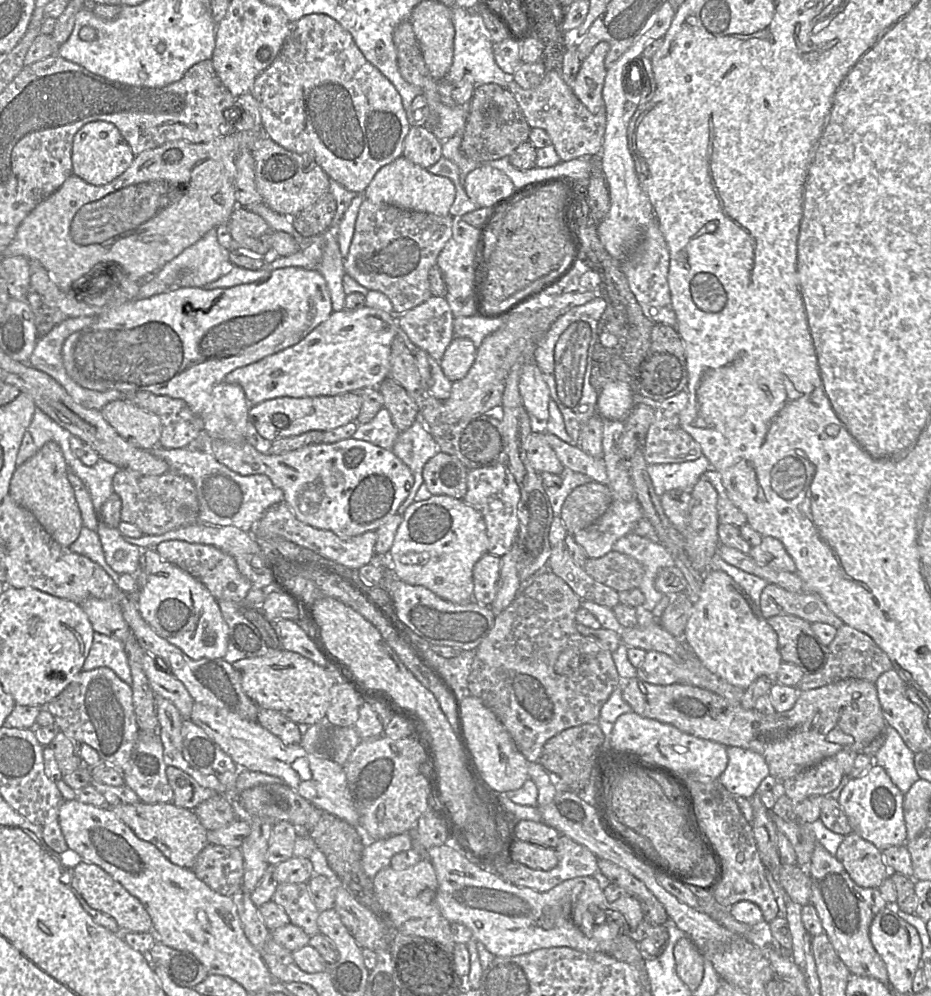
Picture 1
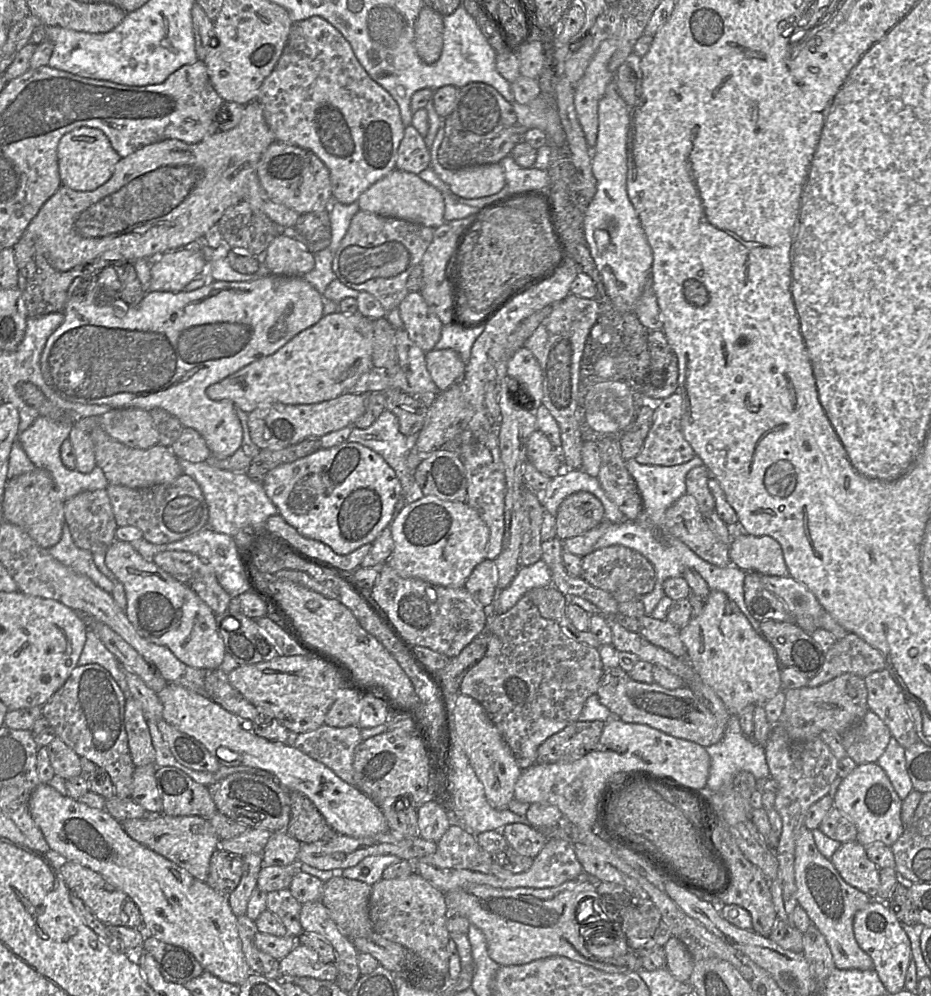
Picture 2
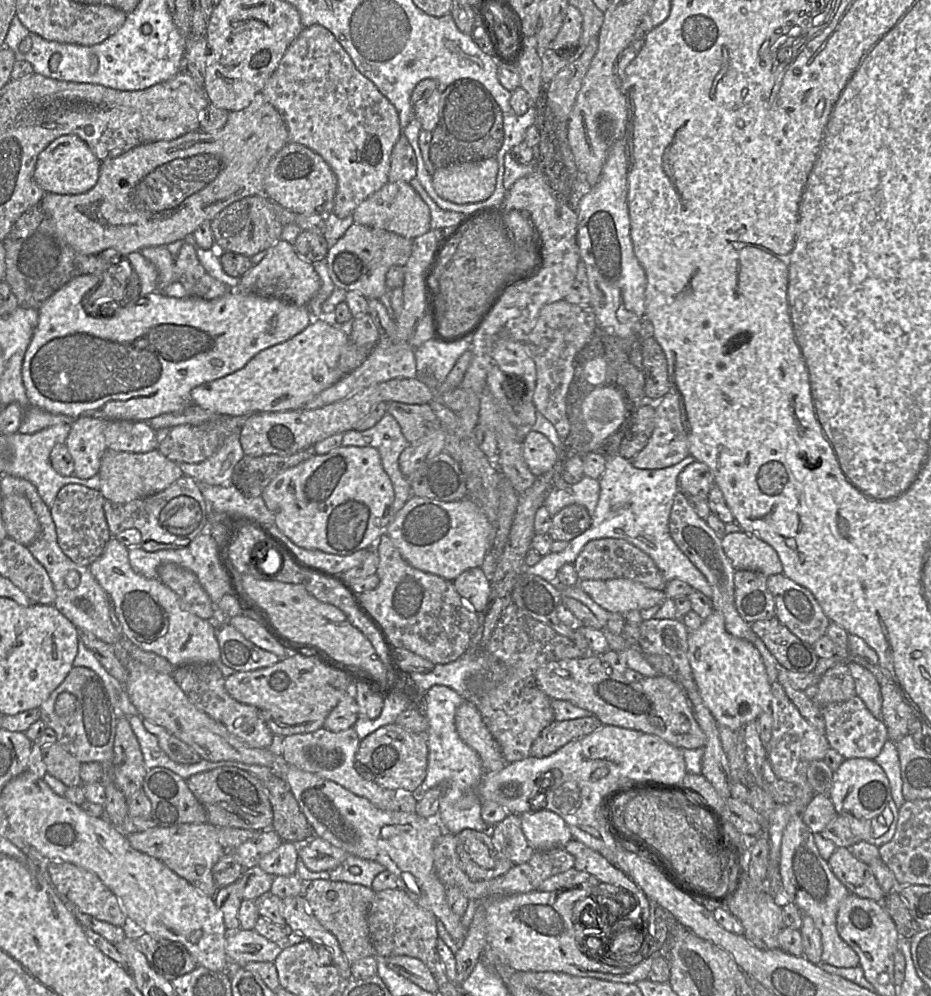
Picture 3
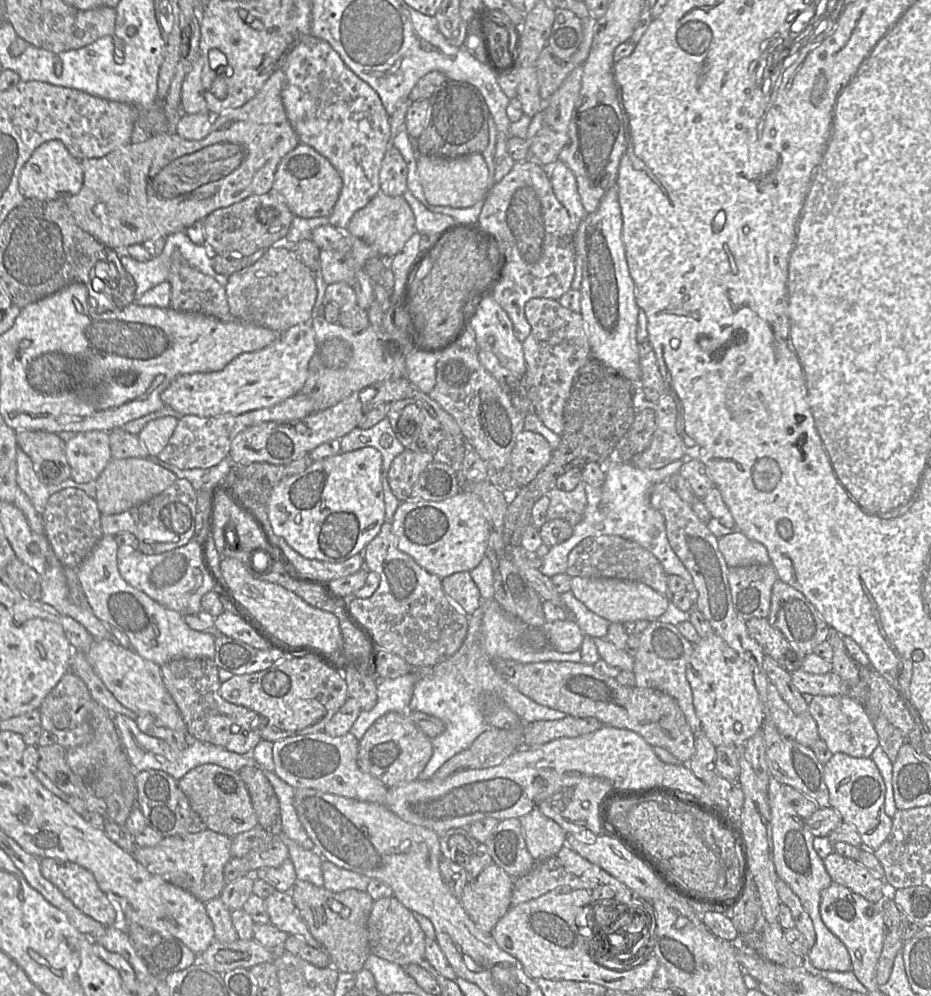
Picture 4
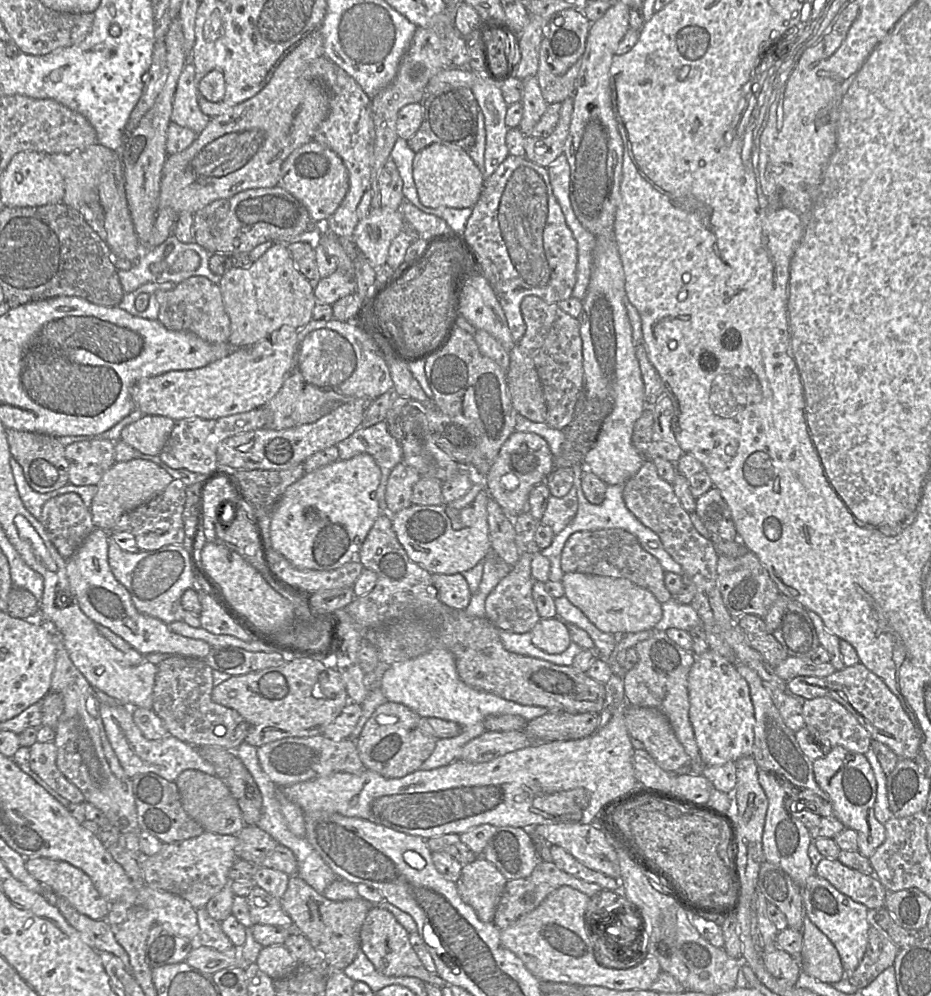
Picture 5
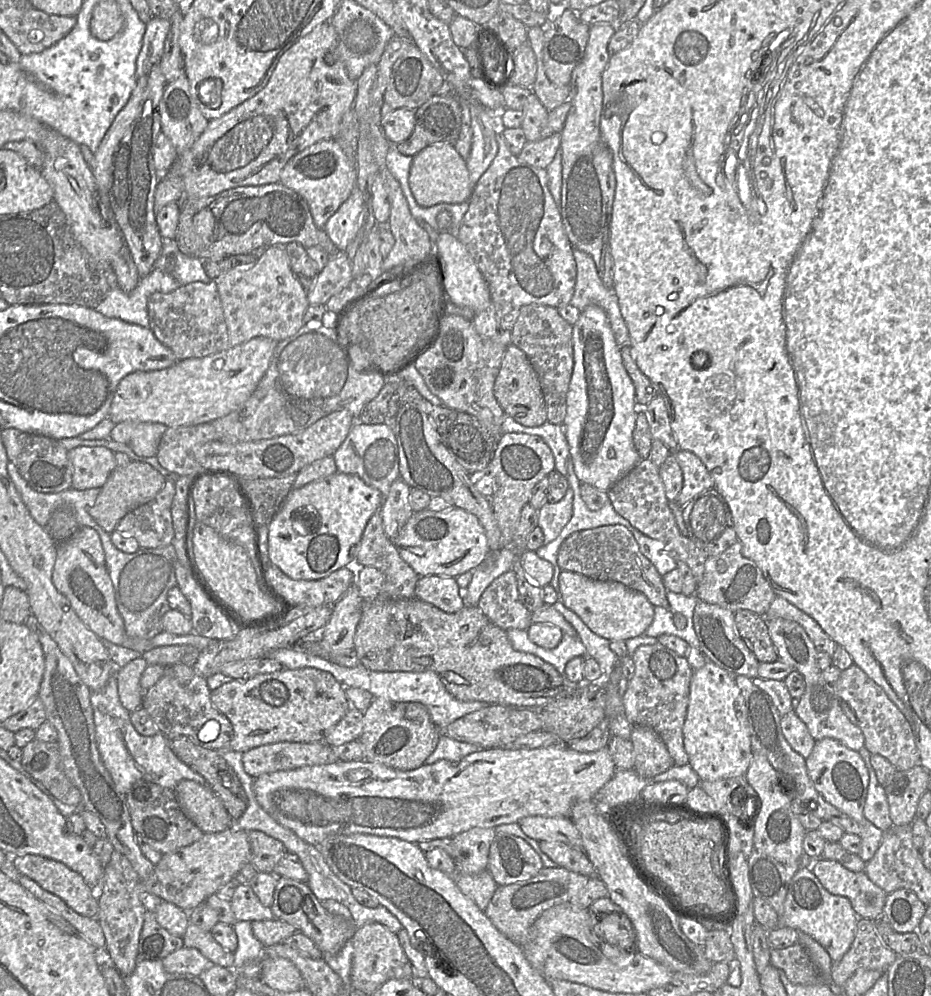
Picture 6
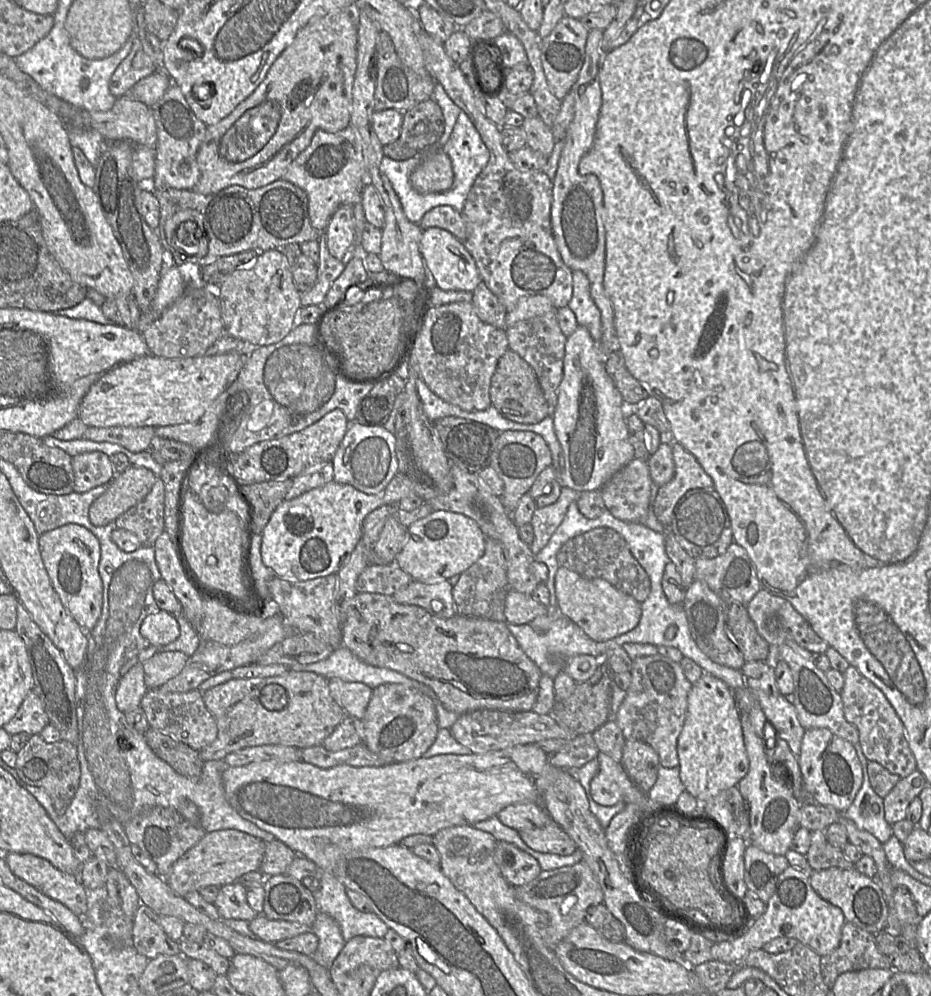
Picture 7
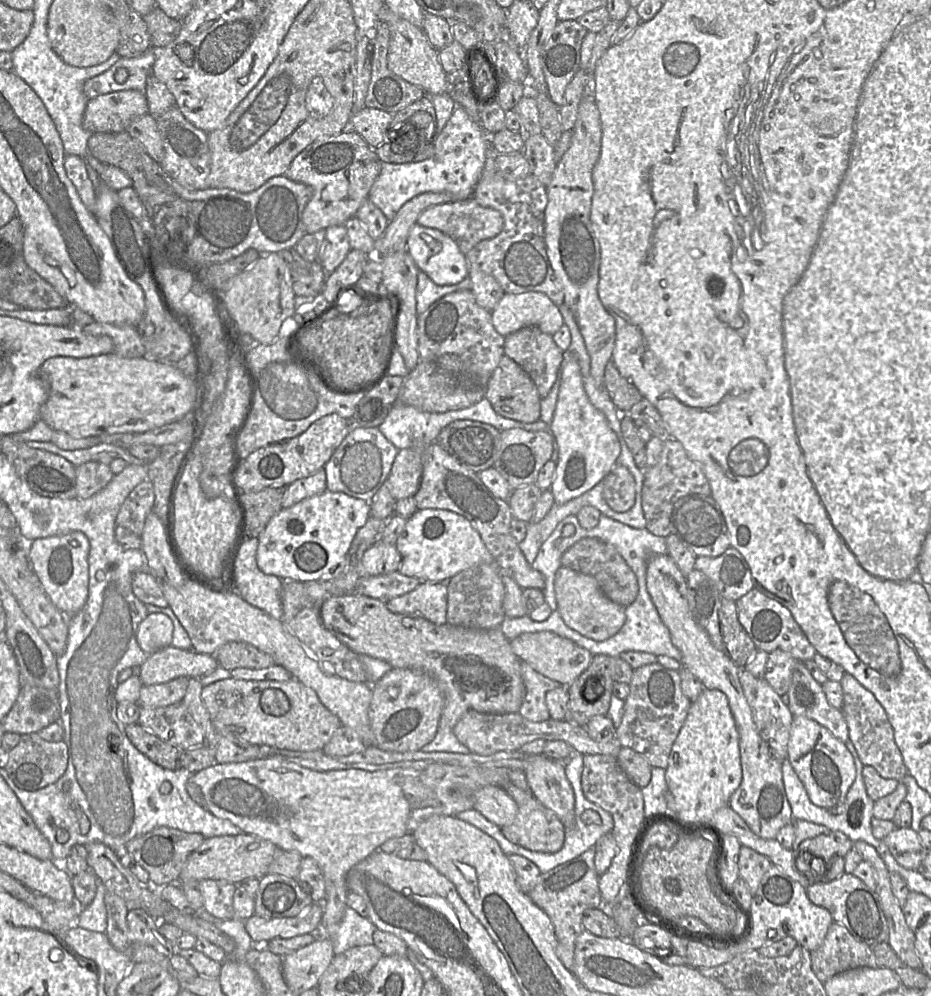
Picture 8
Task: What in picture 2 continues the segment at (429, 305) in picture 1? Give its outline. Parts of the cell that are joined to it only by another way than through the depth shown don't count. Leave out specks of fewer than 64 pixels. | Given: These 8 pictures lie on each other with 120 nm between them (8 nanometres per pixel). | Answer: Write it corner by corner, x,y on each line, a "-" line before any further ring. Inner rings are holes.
409,292
399,304
398,309
409,338
425,353
434,350
436,343
441,337
443,323
428,307
420,292

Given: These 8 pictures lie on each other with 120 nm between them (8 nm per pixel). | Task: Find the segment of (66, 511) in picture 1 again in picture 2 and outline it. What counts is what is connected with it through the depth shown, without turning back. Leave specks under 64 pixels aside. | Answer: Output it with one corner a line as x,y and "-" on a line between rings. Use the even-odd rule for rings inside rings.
35,468
7,481
2,499
3,521
19,526
40,547
49,549
56,545
62,536
65,524
64,502
59,498
50,472

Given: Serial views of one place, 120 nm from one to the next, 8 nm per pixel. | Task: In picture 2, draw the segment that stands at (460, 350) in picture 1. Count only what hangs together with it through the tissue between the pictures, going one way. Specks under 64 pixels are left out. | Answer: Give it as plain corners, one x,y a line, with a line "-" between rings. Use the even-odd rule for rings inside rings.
453,349
432,350
426,353
426,366
440,392
461,381
466,364

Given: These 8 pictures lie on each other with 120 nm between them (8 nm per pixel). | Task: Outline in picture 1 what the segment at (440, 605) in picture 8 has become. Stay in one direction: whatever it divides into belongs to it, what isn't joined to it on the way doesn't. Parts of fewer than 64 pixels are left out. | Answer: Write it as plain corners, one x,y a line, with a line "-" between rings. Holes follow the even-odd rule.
484,554
473,567
473,599
490,606
496,596
500,575
500,557

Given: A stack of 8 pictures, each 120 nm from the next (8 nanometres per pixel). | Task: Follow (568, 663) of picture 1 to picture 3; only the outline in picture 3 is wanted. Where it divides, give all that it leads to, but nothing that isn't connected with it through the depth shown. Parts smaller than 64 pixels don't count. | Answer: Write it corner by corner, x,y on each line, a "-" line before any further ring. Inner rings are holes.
513,603
503,610
486,645
486,653
489,655
489,671
486,675
475,675
468,680
467,696
479,710
483,722
497,742
504,759
507,763
512,763
529,757
534,740
546,726
554,721
552,699
536,684
535,672
537,669
551,661
585,658
592,653
582,651
573,640
526,615

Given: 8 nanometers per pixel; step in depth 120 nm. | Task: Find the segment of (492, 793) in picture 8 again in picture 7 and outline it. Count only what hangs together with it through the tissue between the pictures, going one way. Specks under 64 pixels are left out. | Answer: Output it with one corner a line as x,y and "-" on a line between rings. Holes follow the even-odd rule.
536,803
508,805
500,810
496,817
504,825
517,831
543,827
552,819
542,805

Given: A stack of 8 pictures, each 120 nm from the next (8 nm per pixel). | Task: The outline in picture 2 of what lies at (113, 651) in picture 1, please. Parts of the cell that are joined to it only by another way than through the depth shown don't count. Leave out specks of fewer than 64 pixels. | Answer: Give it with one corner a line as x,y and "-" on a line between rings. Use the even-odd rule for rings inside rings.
89,629
87,630
86,641
77,665
84,666
87,664
98,664
105,668
125,695
126,700
130,698
130,691
125,681
122,665
96,634

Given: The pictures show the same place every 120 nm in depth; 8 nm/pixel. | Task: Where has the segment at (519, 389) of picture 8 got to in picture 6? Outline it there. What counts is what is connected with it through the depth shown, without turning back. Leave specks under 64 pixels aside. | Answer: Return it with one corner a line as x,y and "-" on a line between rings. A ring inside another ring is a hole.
514,344
507,346
494,383
494,395
504,413
523,426
540,426
548,421
539,377
525,352

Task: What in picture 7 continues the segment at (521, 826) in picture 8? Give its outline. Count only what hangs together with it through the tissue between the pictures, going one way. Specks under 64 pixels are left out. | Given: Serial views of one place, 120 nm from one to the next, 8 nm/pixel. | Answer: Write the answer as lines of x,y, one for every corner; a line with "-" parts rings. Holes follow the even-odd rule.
553,820
543,827
518,831
521,839
533,850
568,856
578,848
568,834

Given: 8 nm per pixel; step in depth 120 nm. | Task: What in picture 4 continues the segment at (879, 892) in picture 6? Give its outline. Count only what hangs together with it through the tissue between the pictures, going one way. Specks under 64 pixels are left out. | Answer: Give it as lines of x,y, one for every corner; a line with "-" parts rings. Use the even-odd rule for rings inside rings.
832,852
823,863
833,883
850,889
869,902
880,903
892,891
884,880
876,878
857,860

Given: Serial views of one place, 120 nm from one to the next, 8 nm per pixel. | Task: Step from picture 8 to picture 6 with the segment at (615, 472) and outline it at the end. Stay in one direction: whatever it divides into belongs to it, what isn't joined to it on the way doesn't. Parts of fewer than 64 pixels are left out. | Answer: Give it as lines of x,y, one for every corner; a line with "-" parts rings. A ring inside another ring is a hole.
650,458
640,460
630,472
607,491
607,495
613,508
620,516
628,520
643,534
663,542
672,558
675,561
685,562
691,569
696,582
701,581
705,571
705,562
709,556
681,533
671,508
671,502
667,499
665,486
659,475
659,468

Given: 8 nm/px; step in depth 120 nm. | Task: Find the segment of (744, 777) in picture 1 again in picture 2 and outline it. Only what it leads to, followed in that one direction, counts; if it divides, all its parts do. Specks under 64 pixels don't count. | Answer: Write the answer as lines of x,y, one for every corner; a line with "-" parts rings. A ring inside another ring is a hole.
730,715
726,722
722,739
718,743
705,748
711,759
710,772
706,785
709,791
722,794
726,789
733,789
734,777
741,771
752,773
756,780
771,777
764,747
758,745
742,733
737,715

